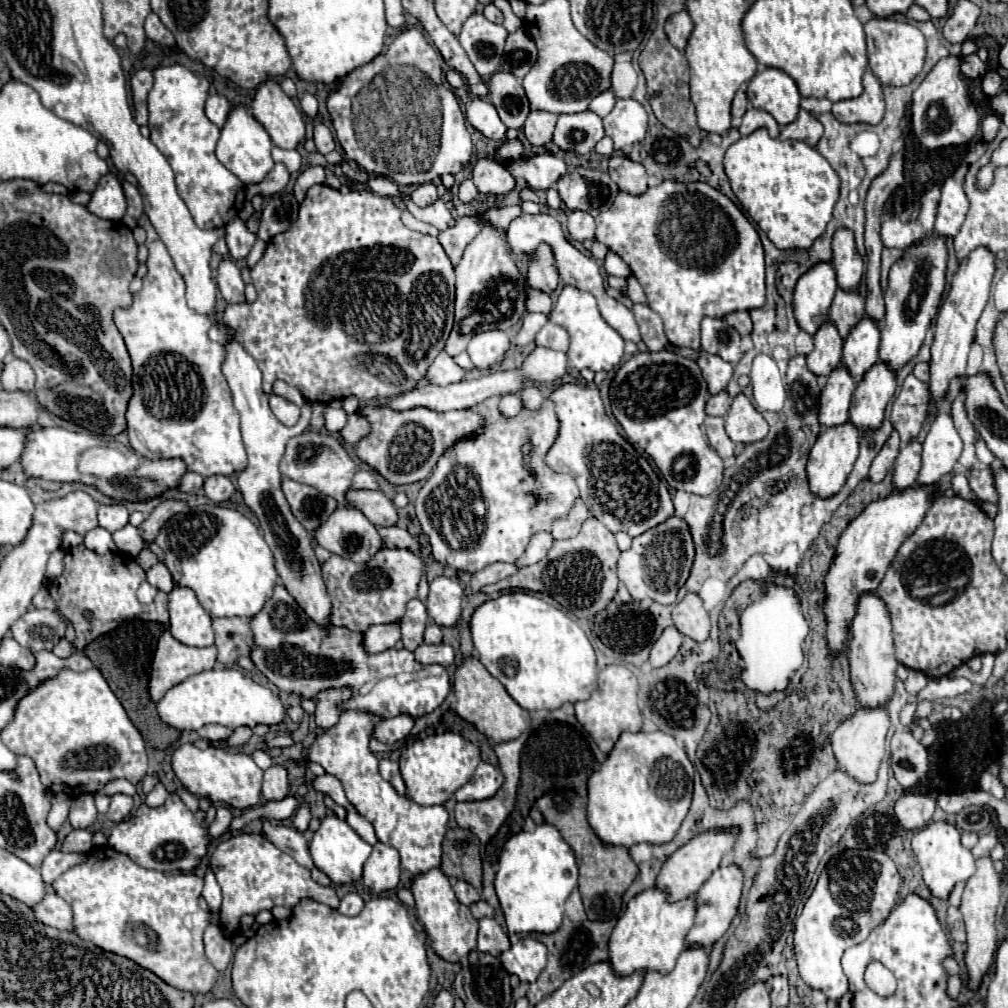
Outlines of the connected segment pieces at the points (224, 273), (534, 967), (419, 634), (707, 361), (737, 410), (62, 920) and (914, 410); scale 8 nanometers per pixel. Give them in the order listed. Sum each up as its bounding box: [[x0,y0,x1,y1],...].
[[217,258,245,304],[511,938,547,982],[401,600,429,650],[697,352,733,394],[725,392,769,444],[33,890,73,930],[891,374,931,444]]

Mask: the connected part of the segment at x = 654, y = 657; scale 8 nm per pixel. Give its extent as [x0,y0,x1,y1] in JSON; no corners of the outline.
[649,626,683,668]

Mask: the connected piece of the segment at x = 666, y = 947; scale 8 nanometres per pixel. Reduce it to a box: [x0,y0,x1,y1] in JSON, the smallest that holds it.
[609,886,697,974]

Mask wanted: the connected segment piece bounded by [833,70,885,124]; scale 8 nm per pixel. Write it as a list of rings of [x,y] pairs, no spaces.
[[[867,70],[863,74],[863,94],[853,100],[839,100],[833,104],[833,116],[839,122],[867,122],[879,124],[885,112],[885,100],[879,78]]]

